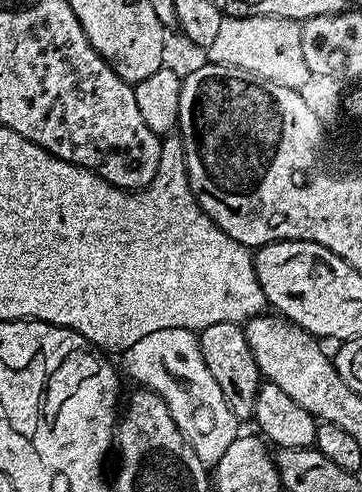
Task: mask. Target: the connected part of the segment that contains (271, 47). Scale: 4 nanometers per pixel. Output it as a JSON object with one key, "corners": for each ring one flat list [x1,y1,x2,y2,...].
{"corners":[[236,16,223,19,216,42,208,49,211,64,230,64,255,72,265,80,280,82,289,88,301,89,305,80,311,79,304,53,300,50,301,23,297,20,281,20,275,16]]}

